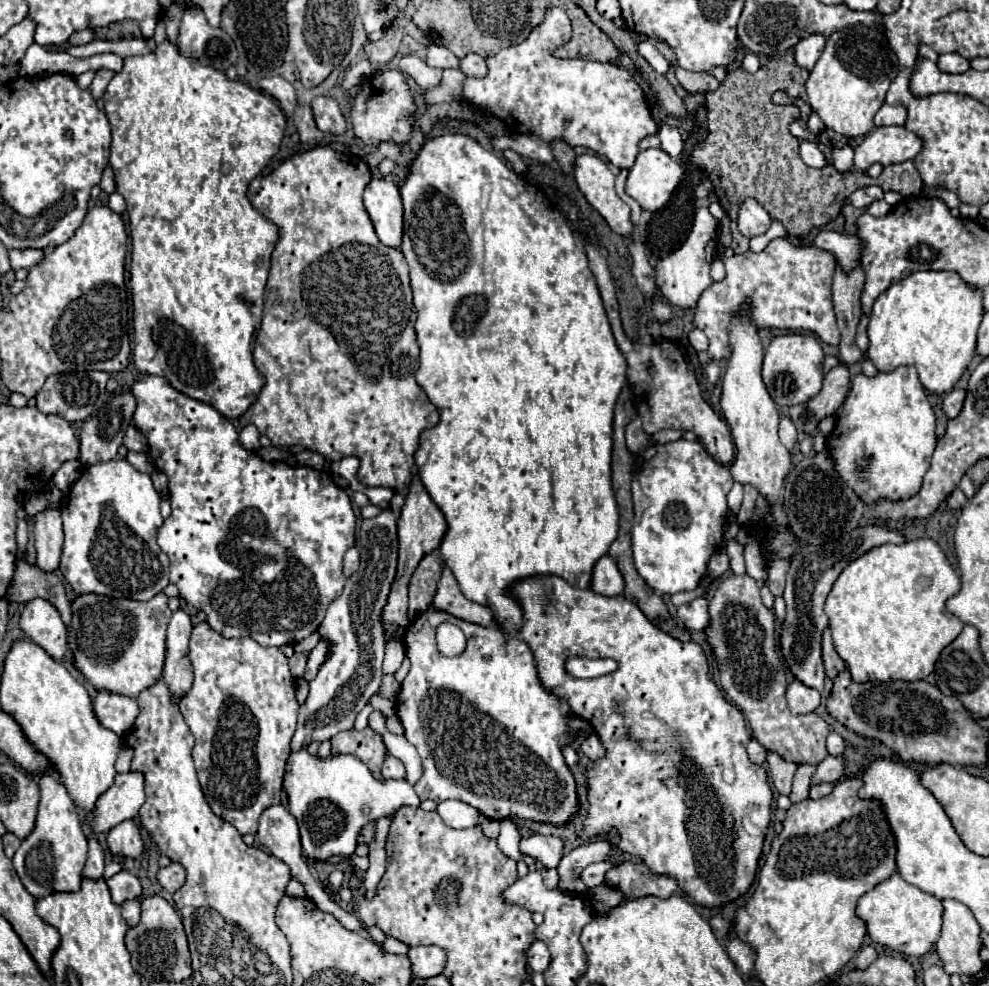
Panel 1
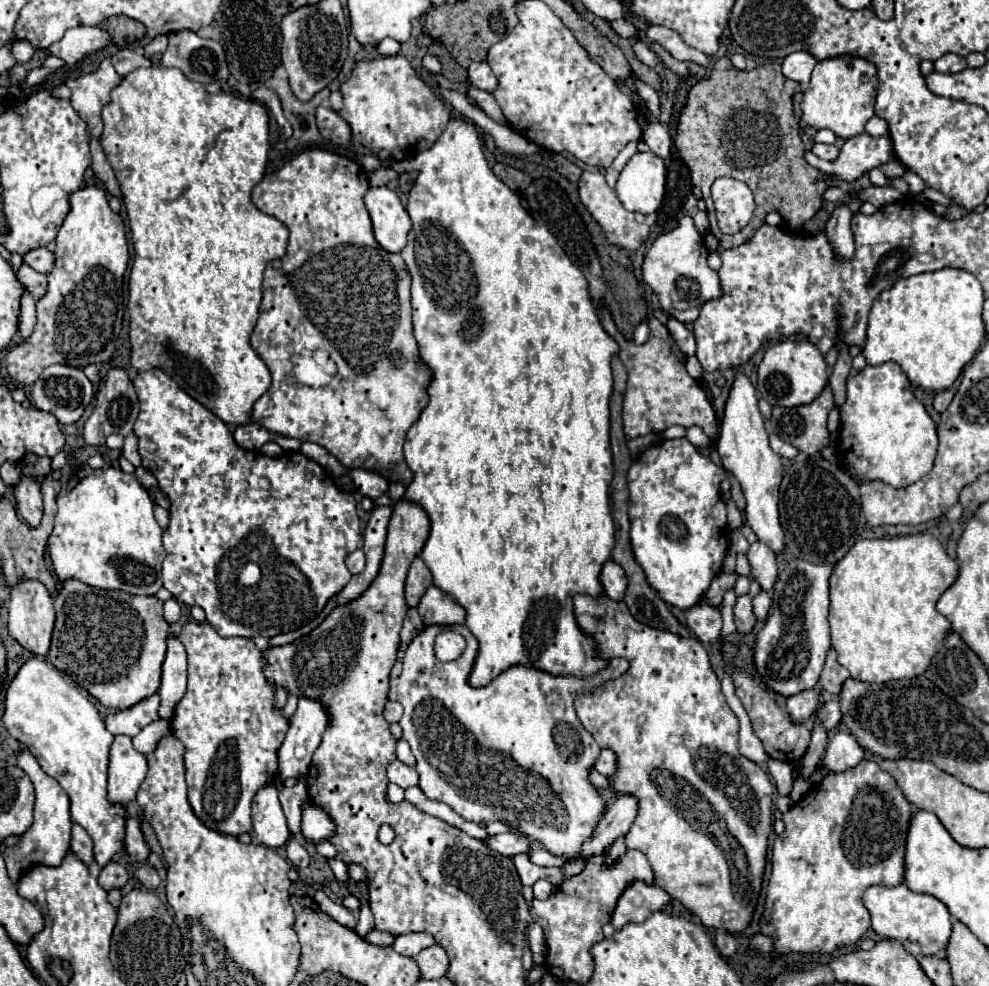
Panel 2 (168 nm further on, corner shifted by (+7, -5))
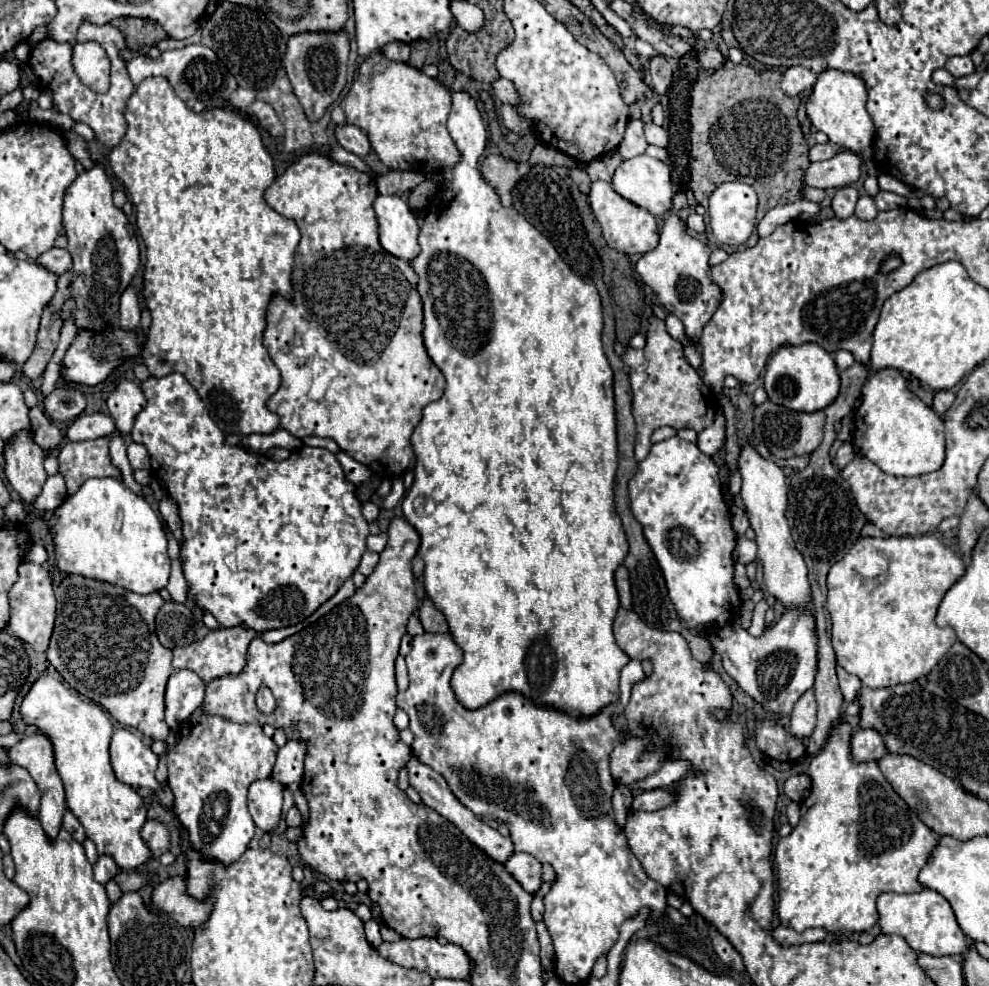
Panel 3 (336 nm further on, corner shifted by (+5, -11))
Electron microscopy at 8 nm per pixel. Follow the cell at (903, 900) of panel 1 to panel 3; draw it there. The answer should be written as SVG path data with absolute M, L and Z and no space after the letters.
M923 889L919 893L909 893L909 895L883 893L877 899L877 911L879 911L881 931L885 935L903 937L909 943L909 947L917 953L943 957L943 955L961 955L967 949L967 937L959 929L951 905L937 891Z

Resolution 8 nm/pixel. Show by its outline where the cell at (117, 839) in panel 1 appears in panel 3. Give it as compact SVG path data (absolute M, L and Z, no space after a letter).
M145 821L141 827L141 839L147 843L153 859L159 859L169 849L169 831L157 821Z

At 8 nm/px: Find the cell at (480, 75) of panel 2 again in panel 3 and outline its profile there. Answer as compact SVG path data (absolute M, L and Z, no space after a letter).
M499 77L497 81L491 83L491 87L493 87L495 99L499 99L501 103L511 103L511 105L517 103L517 91L515 91L515 87L513 87L511 81Z

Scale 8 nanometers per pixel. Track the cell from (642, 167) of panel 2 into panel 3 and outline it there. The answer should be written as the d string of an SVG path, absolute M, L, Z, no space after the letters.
M637 155L629 161L623 161L615 175L613 175L613 189L627 201L631 201L637 207L643 207L655 217L665 215L671 209L671 199L673 199L673 189L671 189L671 171L665 163L649 157L649 155Z

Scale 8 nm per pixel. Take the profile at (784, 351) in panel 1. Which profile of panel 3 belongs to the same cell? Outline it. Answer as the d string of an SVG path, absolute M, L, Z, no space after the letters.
M805 343L805 345L785 345L777 349L765 367L765 391L769 401L783 405L793 411L821 411L833 399L837 397L839 391L839 373L833 361L833 355L821 349L817 343Z

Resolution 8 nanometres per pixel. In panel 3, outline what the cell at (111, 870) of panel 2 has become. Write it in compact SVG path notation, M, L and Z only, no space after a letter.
M101 855L99 861L93 865L93 871L95 871L97 883L105 885L107 881L111 881L119 873L119 867L117 867L117 863L109 855Z

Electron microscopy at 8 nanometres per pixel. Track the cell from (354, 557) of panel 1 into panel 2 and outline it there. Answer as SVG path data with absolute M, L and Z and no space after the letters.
M357 549L353 551L349 557L347 557L347 567L353 575L361 573L365 569L365 557L363 557L363 549Z

